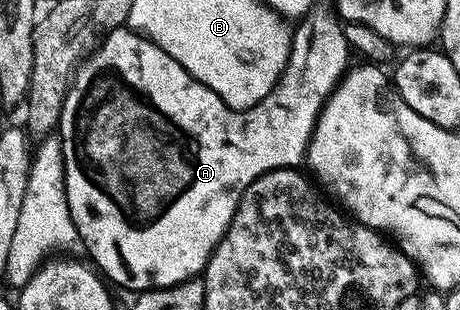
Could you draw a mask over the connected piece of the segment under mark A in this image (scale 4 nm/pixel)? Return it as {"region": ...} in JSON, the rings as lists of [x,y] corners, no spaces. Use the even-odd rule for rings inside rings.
{"region":[[[132,29],[107,32],[96,50],[75,68],[74,78],[64,97],[64,108],[60,111],[58,120],[58,132],[60,131],[58,151],[62,156],[64,168],[64,196],[68,199],[68,208],[76,226],[79,242],[81,244],[84,242],[89,257],[93,259],[91,262],[99,268],[103,278],[108,281],[113,279],[118,286],[125,287],[126,290],[132,291],[131,293],[151,291],[154,287],[173,287],[175,283],[197,278],[212,256],[212,251],[228,231],[238,201],[245,189],[267,171],[277,171],[279,167],[296,169],[301,166],[299,163],[305,162],[308,142],[312,139],[312,131],[316,127],[316,118],[320,116],[325,101],[332,96],[332,90],[349,70],[348,61],[350,51],[320,51],[318,43],[312,43],[312,51],[292,51],[287,68],[280,74],[280,80],[274,85],[274,89],[270,89],[270,93],[266,93],[266,97],[262,97],[262,101],[258,101],[256,107],[236,111],[226,106],[222,97],[218,97],[218,93],[199,83],[185,67],[174,61],[174,57],[170,57],[157,43],[153,43],[143,34]]]}

